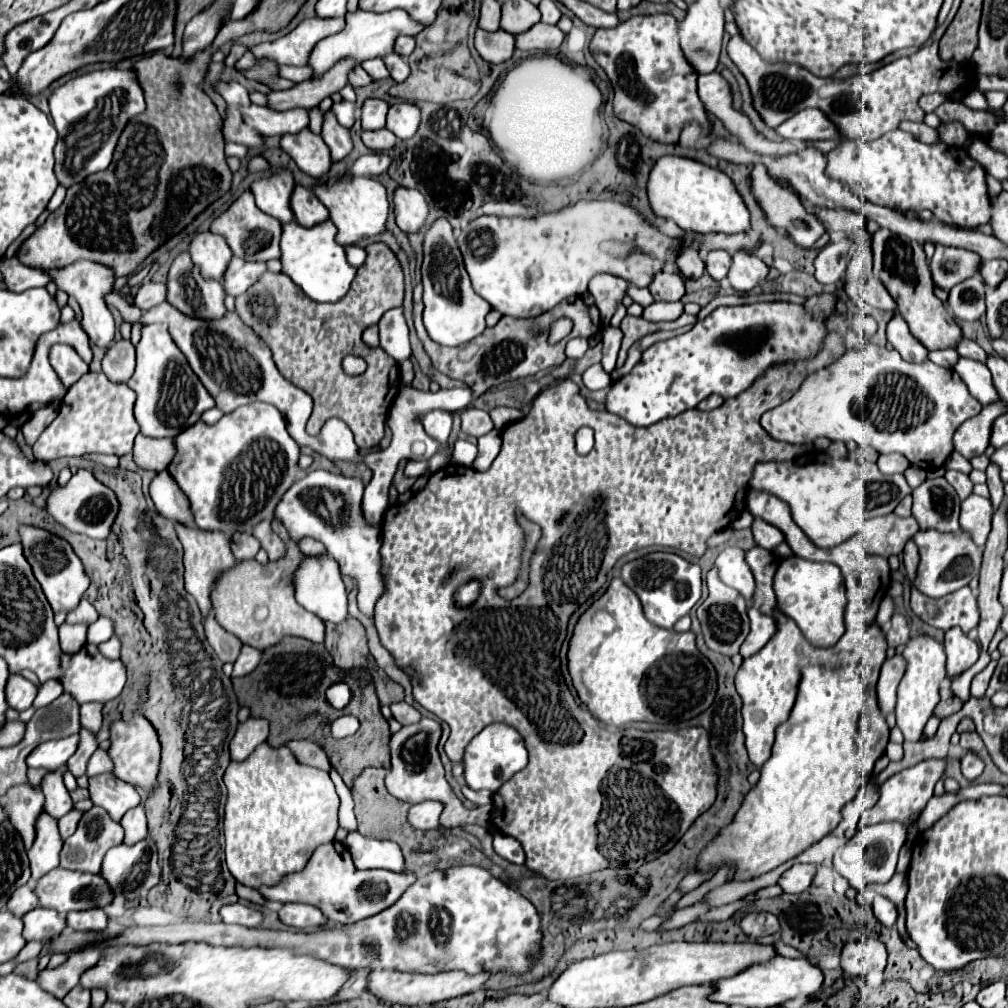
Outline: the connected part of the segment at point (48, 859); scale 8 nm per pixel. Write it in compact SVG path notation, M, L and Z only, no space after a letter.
M40 812L34 828L36 828L36 838L32 848L28 850L32 882L36 882L48 870L60 864L60 850L62 850L62 838L56 830L56 818L48 816L46 812Z

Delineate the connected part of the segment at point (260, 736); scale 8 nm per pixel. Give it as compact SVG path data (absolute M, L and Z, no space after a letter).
M248 718L240 722L234 738L230 740L230 756L232 760L244 760L258 744L268 738L268 720L266 718Z

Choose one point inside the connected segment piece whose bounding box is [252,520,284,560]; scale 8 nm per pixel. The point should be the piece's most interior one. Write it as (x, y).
(270, 542)

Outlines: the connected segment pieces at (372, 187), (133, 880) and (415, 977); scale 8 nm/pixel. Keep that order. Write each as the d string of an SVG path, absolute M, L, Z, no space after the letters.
M338 176L336 180L328 180L324 184L316 184L314 194L318 200L328 208L330 220L336 226L336 242L342 246L346 244L360 244L366 238L372 238L386 230L386 218L390 214L390 202L386 188L374 180L374 178L362 178L362 176Z
M146 838L146 840L138 842L136 846L120 844L120 846L114 846L112 850L108 850L108 854L104 856L102 868L100 868L100 876L106 880L106 884L110 886L114 896L122 894L130 902L140 900L160 880L160 866L158 866L156 846L154 846L152 838Z
M372 970L368 974L368 986L382 1004L386 1006L418 1006L418 1004L434 1004L444 1002L454 996L470 994L472 990L480 988L490 974L476 974L468 976L464 972L440 972L440 974L414 974L414 972L396 972L396 970Z

